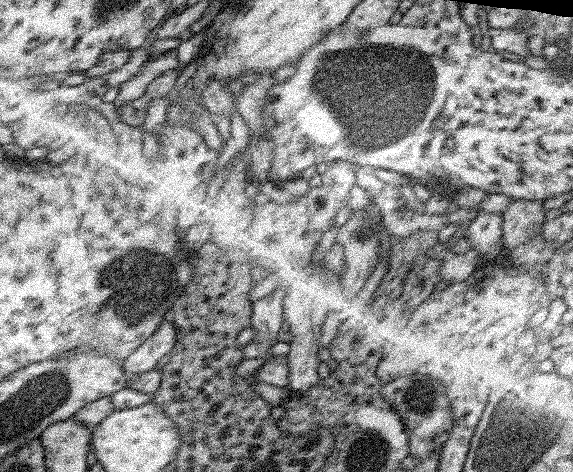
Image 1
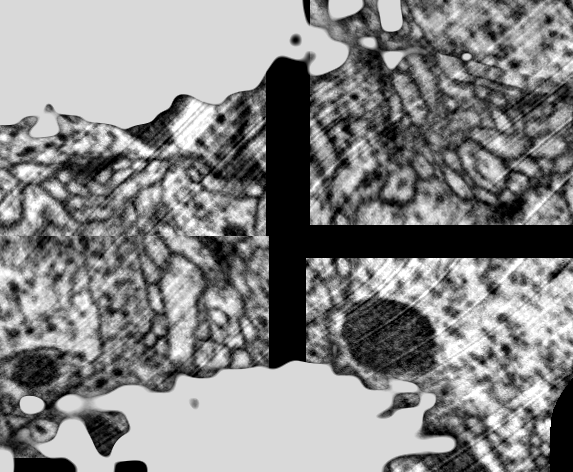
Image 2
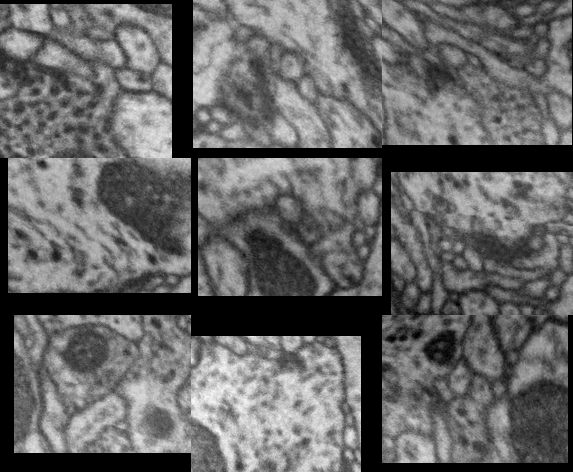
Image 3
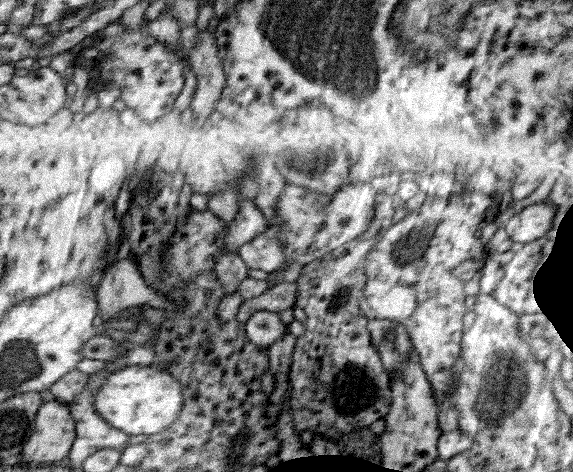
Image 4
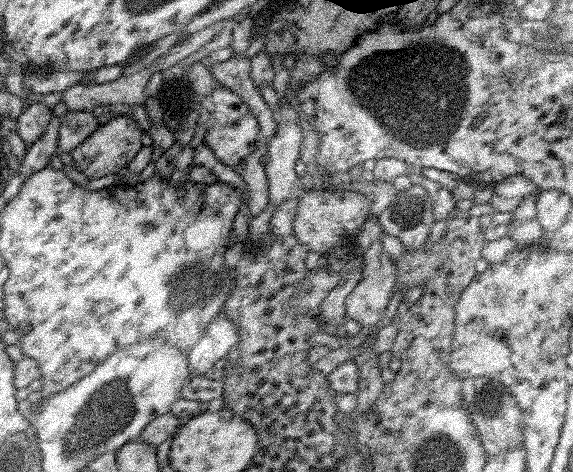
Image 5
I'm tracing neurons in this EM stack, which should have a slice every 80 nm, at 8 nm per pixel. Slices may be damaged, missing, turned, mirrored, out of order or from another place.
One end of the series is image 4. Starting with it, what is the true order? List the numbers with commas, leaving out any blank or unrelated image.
4, 5, 1, 2, 3

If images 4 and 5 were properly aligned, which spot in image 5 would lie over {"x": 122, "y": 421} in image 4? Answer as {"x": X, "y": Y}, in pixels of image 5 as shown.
{"x": 205, "y": 468}

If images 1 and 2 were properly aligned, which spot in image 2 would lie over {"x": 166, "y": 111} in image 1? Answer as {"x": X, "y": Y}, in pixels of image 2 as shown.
{"x": 387, "y": 103}

